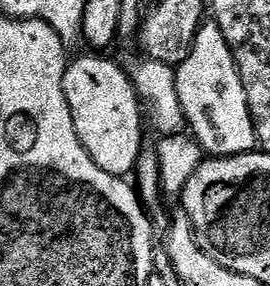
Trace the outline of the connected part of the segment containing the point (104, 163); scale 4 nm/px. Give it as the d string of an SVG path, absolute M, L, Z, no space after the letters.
M91 55L95 57L79 57L70 62L65 71L65 99L69 103L69 111L73 115L73 127L77 131L77 139L85 147L85 151L101 167L101 171L109 171L109 175L126 178L134 174L135 165L139 161L139 155L145 148L143 142L143 109L141 98L135 84L127 78L127 72L117 60L106 61L106 56Z

